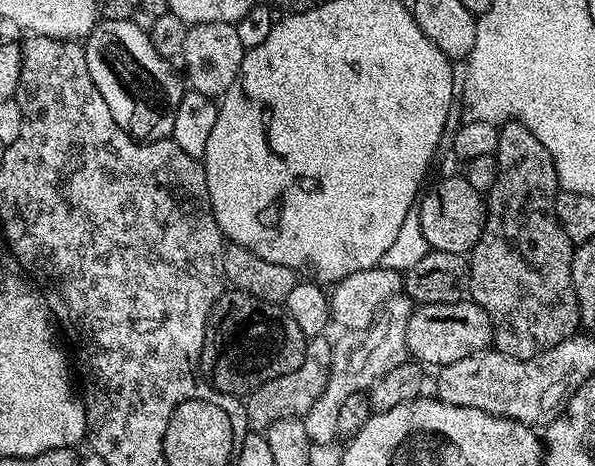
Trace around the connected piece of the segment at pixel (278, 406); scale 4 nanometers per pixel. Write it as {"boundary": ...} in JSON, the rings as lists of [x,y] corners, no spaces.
{"boundary":[[[329,336],[309,338],[306,342],[306,354],[304,363],[296,367],[296,371],[288,371],[288,375],[280,375],[276,379],[268,379],[260,387],[256,387],[245,398],[246,424],[251,430],[265,431],[269,425],[277,420],[305,418],[308,411],[312,411],[312,403],[320,399],[322,392],[326,390],[326,384],[330,378],[330,364],[334,354],[334,345],[329,341]]]}

